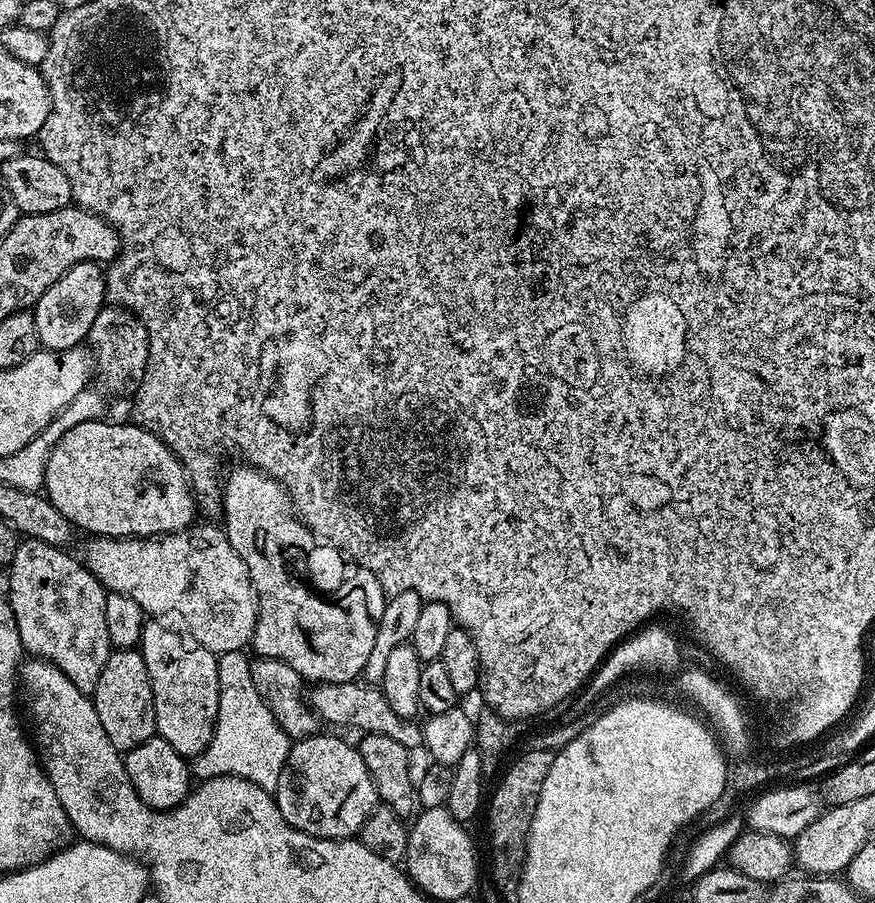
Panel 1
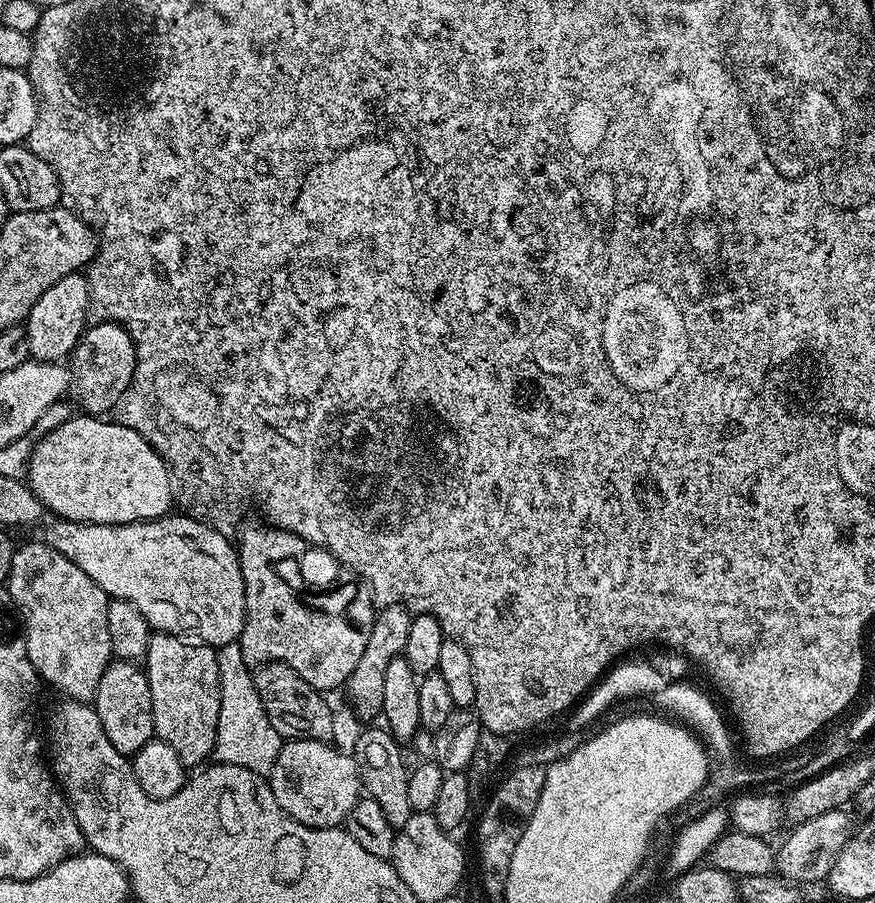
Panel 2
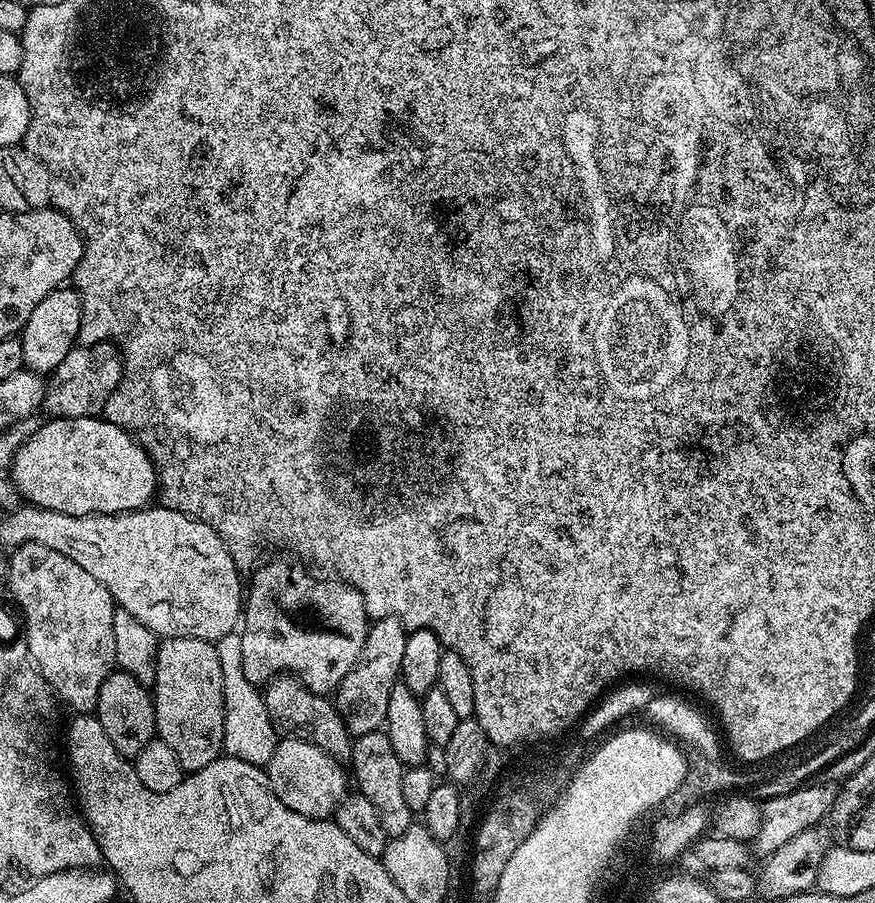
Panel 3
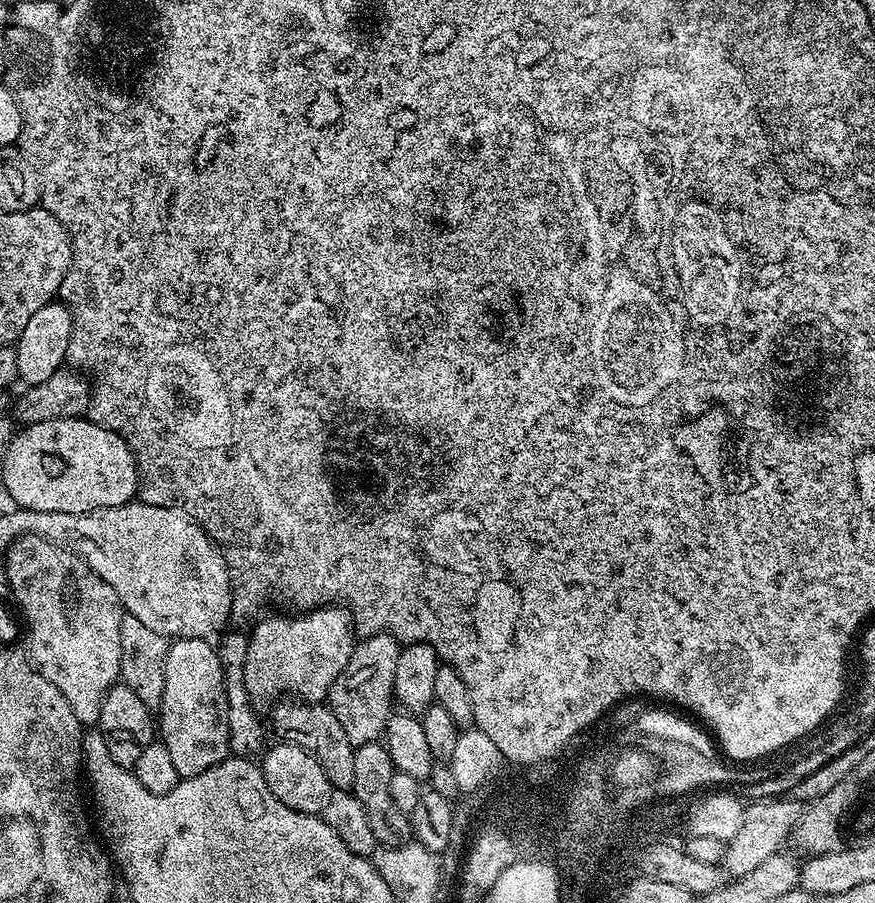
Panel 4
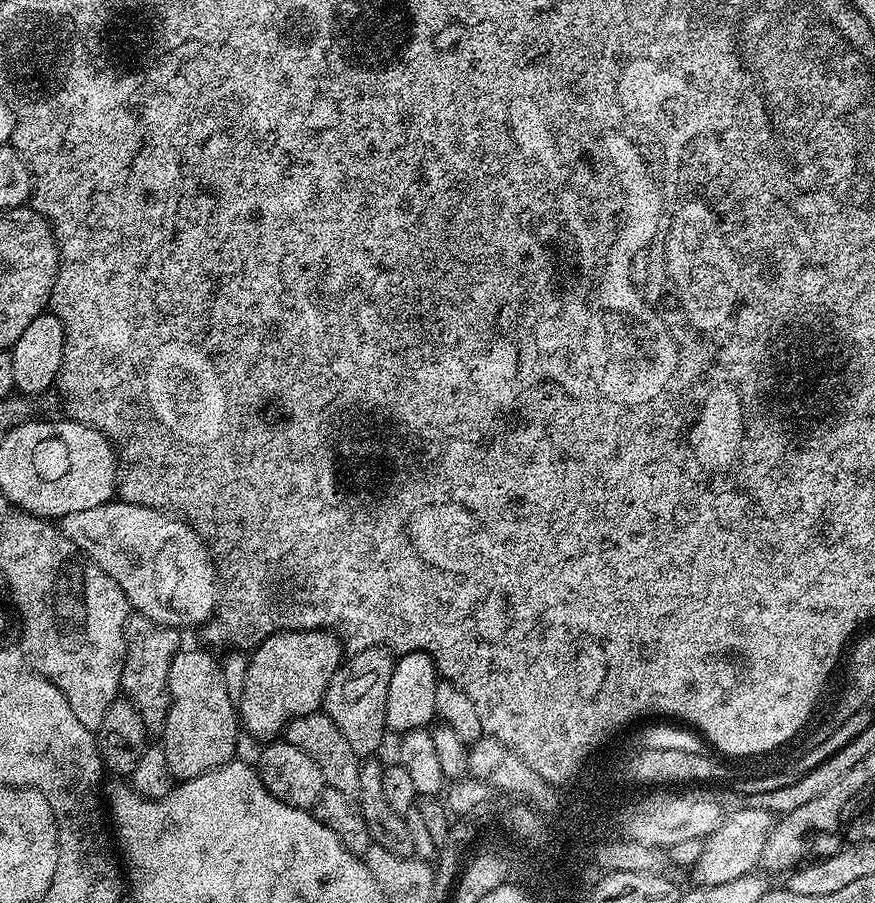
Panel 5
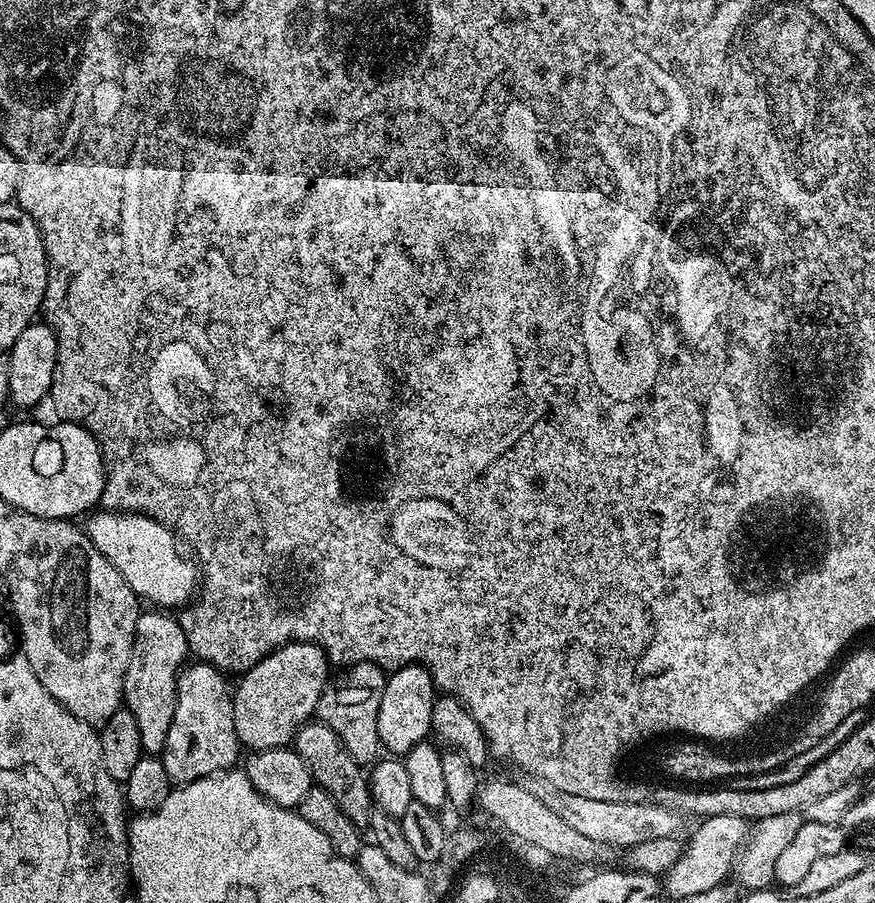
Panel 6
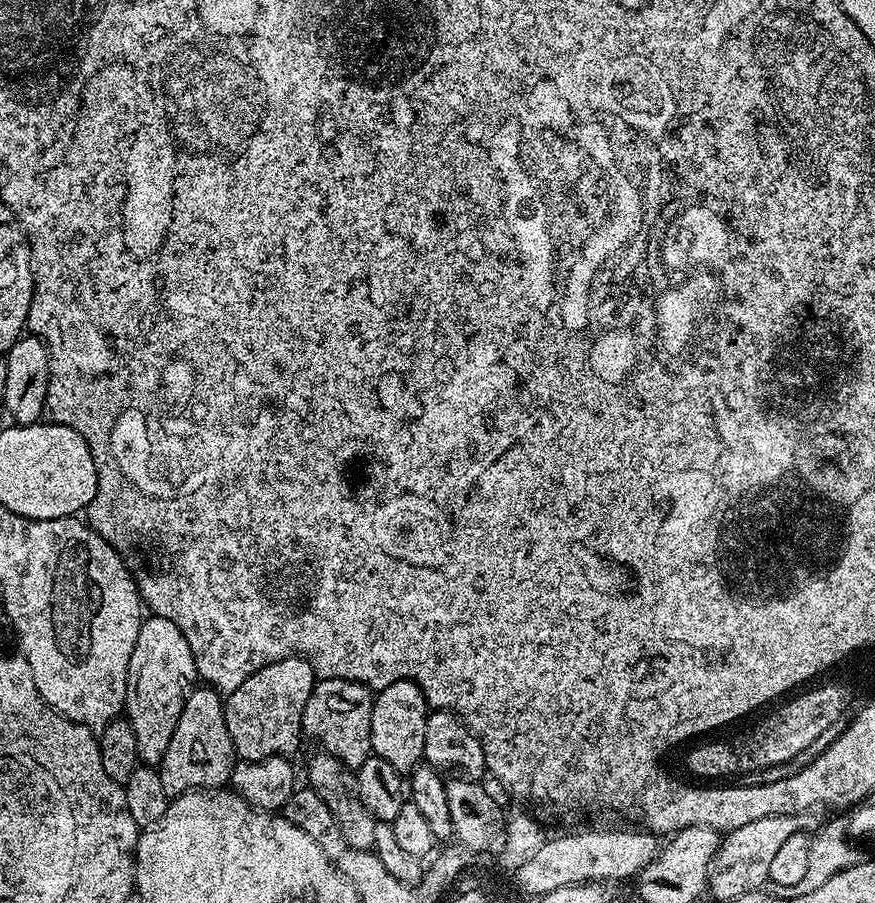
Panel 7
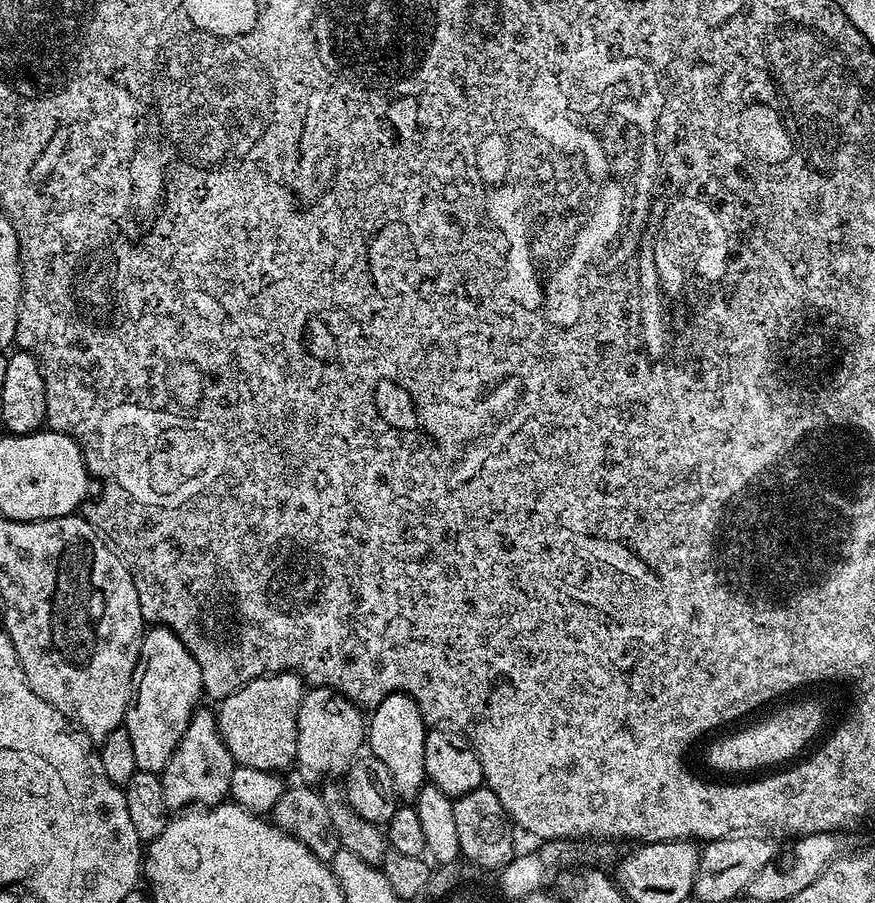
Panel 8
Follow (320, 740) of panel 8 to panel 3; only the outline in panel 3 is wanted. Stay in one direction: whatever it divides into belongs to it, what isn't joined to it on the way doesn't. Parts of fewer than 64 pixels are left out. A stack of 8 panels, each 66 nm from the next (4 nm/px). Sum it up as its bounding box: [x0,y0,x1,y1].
[334,616,408,737]

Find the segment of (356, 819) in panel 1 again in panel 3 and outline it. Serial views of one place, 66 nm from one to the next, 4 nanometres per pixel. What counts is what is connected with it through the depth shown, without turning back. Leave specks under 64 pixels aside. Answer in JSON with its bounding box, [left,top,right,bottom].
[266,739,350,819]

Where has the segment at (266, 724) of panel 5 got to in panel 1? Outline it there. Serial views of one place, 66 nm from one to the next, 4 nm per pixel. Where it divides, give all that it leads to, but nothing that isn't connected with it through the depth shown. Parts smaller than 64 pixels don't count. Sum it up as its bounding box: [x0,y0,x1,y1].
[222,466,386,684]

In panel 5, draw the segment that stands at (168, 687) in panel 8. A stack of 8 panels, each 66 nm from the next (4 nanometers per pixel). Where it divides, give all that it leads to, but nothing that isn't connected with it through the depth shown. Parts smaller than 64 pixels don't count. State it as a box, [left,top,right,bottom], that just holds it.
[122,614,181,734]

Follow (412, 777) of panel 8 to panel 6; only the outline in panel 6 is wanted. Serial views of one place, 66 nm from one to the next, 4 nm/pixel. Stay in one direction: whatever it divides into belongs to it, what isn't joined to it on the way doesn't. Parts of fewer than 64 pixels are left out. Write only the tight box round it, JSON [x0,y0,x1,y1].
[378,664,438,758]

